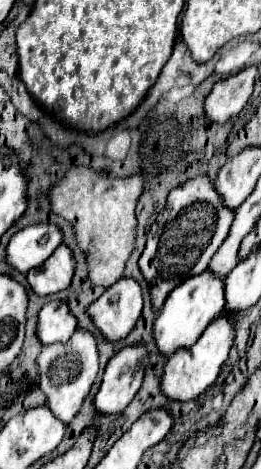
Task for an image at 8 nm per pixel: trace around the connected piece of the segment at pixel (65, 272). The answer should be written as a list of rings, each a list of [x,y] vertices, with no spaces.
[[[61,244],[41,266],[27,272],[27,282],[35,294],[49,296],[67,288],[67,284],[71,284],[73,272],[75,264],[71,250]]]

